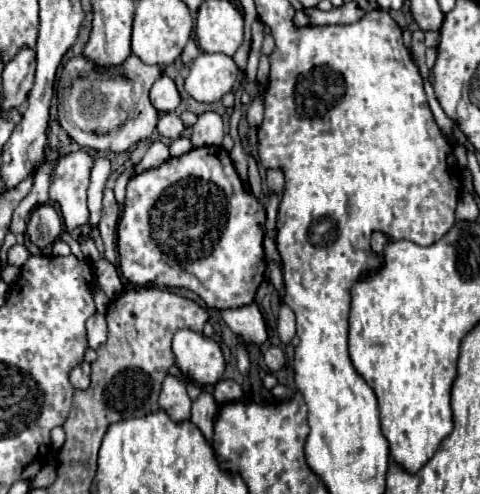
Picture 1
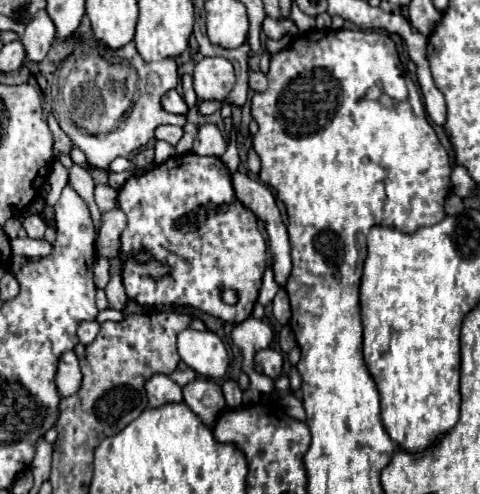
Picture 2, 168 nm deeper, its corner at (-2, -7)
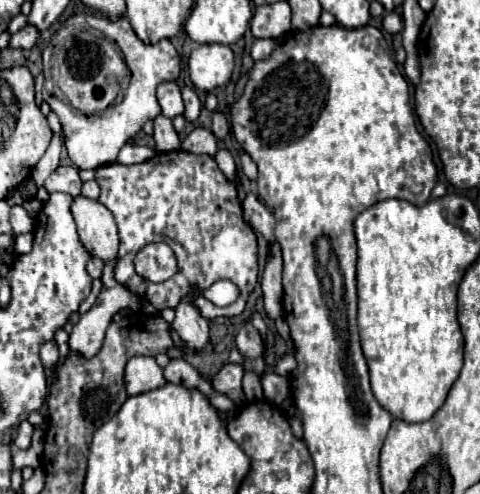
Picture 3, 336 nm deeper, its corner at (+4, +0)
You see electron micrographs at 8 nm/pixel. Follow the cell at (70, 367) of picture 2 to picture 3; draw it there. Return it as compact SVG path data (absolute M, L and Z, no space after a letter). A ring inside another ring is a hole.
M54 340L42 344L42 348L40 348L40 358L42 358L44 368L52 370L52 368L56 366L56 362L58 362L58 346L56 346Z

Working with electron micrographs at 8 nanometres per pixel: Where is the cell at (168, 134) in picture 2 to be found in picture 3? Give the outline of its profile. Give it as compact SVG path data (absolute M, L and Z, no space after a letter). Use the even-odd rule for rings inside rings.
M166 116L154 118L154 142L156 142L156 152L170 152L180 148L180 138L170 118Z

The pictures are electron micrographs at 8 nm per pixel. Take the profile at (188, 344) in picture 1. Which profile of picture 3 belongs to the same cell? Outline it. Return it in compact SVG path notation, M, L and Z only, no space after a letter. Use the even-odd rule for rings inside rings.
M184 298L178 304L172 328L190 350L202 350L210 342L208 320L198 314L196 306L192 304L192 298Z

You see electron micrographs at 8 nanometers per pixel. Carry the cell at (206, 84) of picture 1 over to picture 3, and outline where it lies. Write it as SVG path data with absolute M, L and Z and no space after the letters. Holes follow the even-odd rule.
M202 44L188 58L190 80L198 90L212 92L224 86L234 72L234 54L224 44Z

